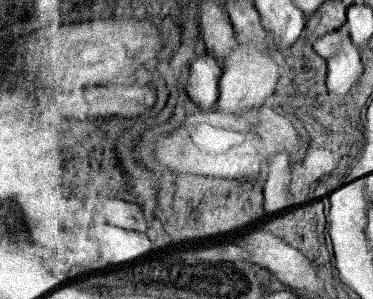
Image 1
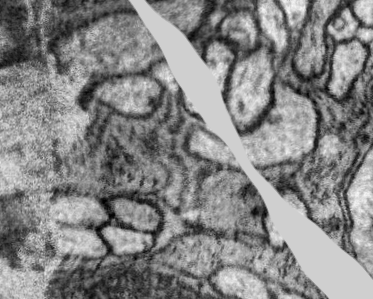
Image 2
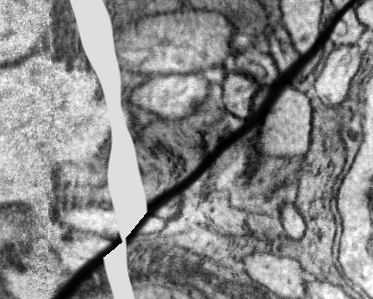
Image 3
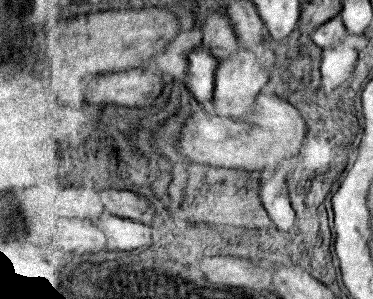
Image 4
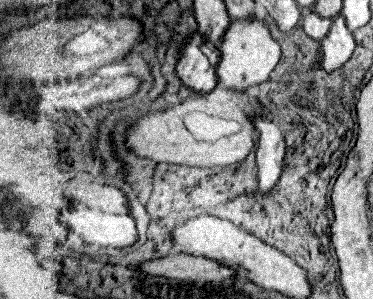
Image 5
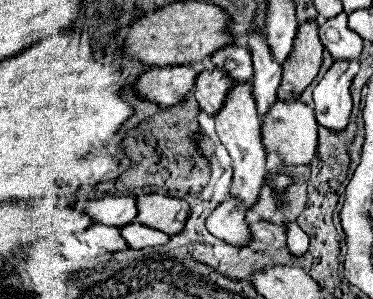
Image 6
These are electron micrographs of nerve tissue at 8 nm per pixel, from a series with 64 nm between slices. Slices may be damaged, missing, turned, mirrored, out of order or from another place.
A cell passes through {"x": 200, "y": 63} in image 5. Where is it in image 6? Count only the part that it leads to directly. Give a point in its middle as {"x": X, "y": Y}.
{"x": 211, "y": 88}

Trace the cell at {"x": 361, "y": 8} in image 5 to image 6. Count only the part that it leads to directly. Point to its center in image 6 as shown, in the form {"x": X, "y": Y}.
{"x": 371, "y": 24}

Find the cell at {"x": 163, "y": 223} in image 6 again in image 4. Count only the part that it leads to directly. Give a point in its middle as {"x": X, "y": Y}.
{"x": 132, "y": 207}

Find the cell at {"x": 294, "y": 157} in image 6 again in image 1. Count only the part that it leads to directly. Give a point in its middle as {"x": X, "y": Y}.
{"x": 212, "y": 145}

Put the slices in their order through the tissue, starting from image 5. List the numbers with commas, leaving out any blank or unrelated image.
5, 1, 4, 2, 3, 6

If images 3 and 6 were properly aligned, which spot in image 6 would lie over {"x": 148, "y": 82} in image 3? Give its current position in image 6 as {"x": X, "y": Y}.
{"x": 128, "y": 76}

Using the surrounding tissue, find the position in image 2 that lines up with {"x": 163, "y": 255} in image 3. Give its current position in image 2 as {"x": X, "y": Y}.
{"x": 160, "y": 272}

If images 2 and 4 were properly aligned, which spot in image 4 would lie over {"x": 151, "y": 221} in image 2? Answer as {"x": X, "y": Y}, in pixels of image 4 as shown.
{"x": 157, "y": 216}

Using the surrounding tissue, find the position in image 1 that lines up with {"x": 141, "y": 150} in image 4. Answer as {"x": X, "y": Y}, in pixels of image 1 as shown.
{"x": 145, "y": 162}

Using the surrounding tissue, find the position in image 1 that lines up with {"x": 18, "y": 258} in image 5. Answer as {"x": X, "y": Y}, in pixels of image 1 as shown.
{"x": 22, "y": 269}

